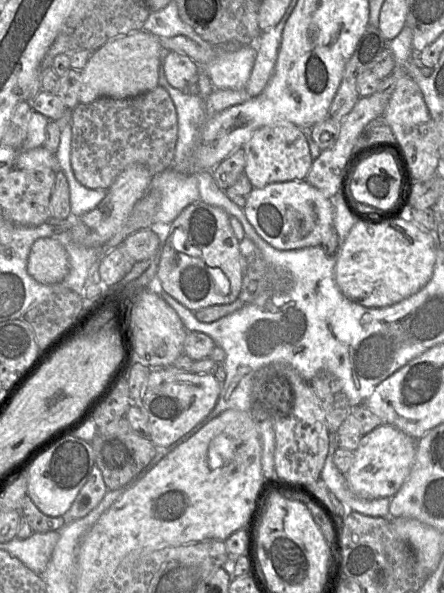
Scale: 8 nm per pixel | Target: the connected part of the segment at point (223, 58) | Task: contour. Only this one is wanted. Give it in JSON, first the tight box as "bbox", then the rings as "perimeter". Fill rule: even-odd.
{"bbox":[206,44,256,89],"perimeter":[[[256,44],[244,45],[232,51],[219,51],[206,65],[206,71],[214,88],[245,89],[256,56]]]}

